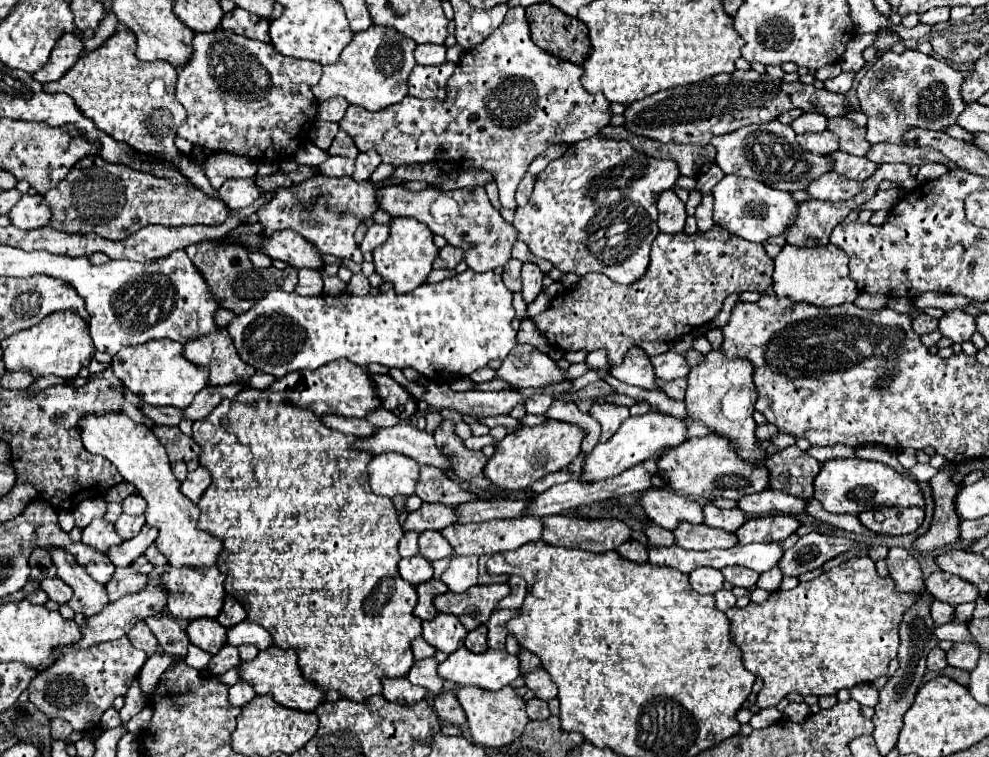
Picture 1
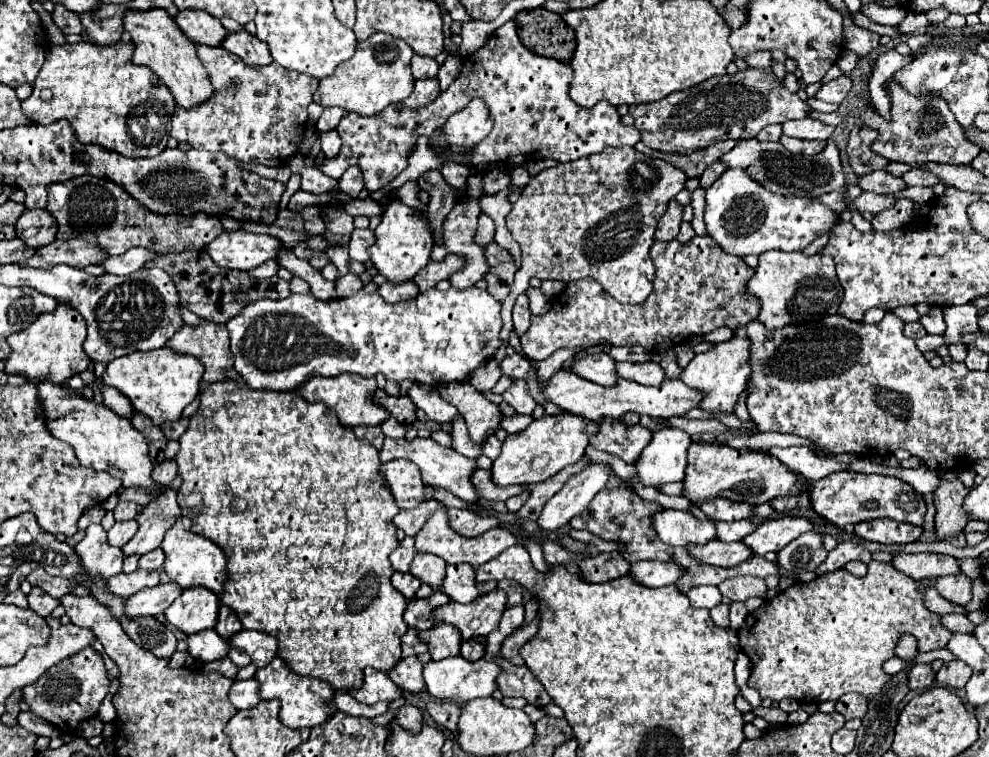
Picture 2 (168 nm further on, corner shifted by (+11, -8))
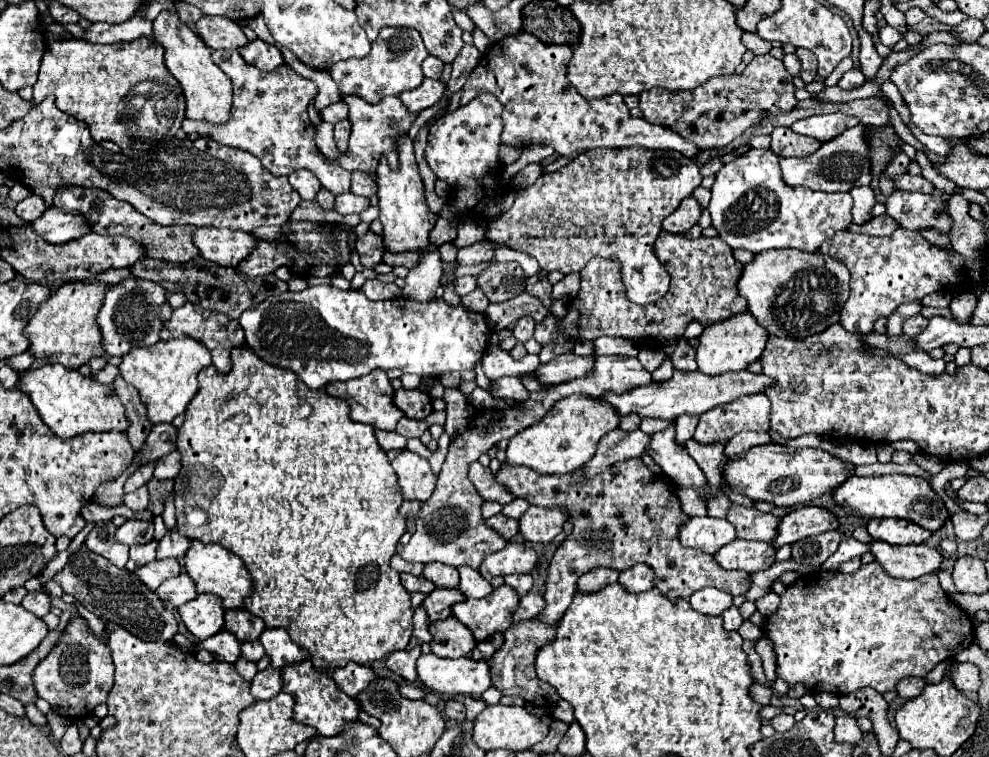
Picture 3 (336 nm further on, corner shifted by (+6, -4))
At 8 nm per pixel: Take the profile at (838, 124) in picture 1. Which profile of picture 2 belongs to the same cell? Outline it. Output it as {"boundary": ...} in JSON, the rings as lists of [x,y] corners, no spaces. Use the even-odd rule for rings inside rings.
{"boundary":[[[856,126],[850,132],[848,156],[856,176],[866,176],[874,170],[884,170],[884,164],[890,164],[890,160],[884,160],[884,156],[876,156],[876,152],[872,152],[872,140],[876,140],[876,132],[872,132],[872,128]]]}

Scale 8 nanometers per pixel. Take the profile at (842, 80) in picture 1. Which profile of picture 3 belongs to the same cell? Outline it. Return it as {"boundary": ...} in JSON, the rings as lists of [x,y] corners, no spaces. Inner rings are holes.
{"boundary":[[[849,70],[847,74],[843,74],[843,78],[837,82],[837,86],[841,88],[841,90],[853,90],[853,88],[857,88],[857,86],[861,86],[865,82],[865,76],[863,76],[863,72],[861,70]]]}

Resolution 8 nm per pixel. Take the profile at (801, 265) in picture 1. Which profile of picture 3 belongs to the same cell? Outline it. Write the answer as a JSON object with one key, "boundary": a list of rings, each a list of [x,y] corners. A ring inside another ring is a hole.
{"boundary":[[[765,250],[755,256],[753,262],[743,266],[741,280],[737,282],[739,294],[747,298],[749,312],[757,322],[775,336],[805,338],[809,334],[819,334],[839,320],[839,312],[849,296],[849,272],[845,264],[833,256],[821,252],[801,252],[801,250]]]}

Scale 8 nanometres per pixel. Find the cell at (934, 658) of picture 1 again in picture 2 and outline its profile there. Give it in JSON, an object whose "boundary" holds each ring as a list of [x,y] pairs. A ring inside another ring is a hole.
{"boundary":[[[916,664],[908,674],[908,688],[910,690],[926,690],[934,684],[934,672],[930,664]]]}

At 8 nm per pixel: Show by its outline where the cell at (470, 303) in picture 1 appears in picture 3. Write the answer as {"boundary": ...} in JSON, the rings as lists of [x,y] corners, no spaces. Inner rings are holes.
{"boundary":[[[313,286],[301,292],[285,292],[265,298],[261,304],[247,308],[239,318],[245,330],[247,346],[263,362],[291,370],[311,390],[321,390],[335,380],[351,380],[373,372],[375,368],[397,368],[403,374],[417,376],[441,376],[445,372],[473,370],[483,358],[491,328],[483,312],[475,312],[463,304],[451,306],[443,298],[417,302],[409,298],[393,300],[369,300],[363,290],[337,290],[333,286]]]}

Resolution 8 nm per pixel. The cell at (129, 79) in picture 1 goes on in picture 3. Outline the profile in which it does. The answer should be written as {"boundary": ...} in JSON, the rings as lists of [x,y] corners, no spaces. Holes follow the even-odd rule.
{"boundary":[[[151,38],[133,42],[91,44],[87,40],[57,40],[45,50],[37,84],[33,84],[33,104],[55,96],[61,112],[71,114],[91,126],[95,142],[111,140],[119,148],[147,148],[149,142],[175,136],[185,118],[185,98],[177,80],[163,62],[163,48]],[[137,84],[153,84],[147,94],[137,94]]]}

